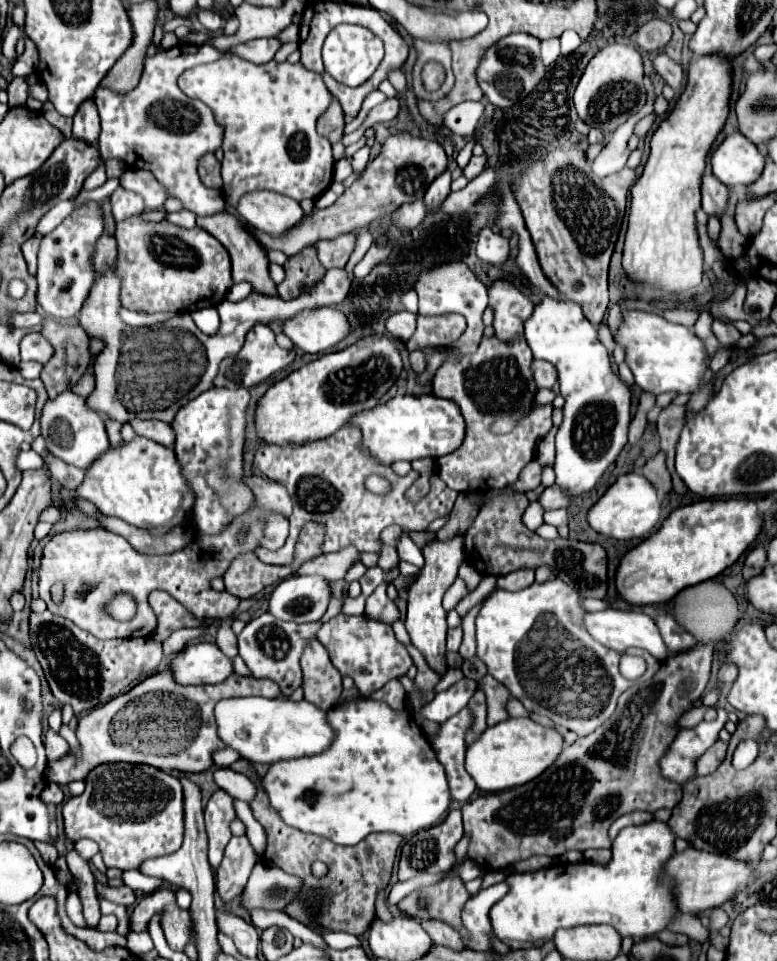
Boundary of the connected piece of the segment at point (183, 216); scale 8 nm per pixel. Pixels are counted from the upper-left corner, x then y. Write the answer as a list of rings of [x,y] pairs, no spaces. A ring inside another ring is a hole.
[[[178,211],[178,213],[168,213],[166,215],[166,221],[178,225],[178,227],[184,227],[184,229],[192,229],[196,227],[196,215],[190,213],[190,211]]]

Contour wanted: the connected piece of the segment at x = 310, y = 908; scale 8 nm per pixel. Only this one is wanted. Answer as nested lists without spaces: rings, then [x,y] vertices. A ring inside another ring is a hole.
[[[240,759],[240,761],[232,763],[230,769],[246,775],[256,785],[256,797],[250,801],[250,809],[252,809],[256,821],[264,827],[266,837],[268,837],[264,861],[268,861],[268,865],[272,865],[272,867],[278,867],[278,869],[302,879],[300,891],[296,893],[294,901],[286,905],[284,911],[292,919],[304,923],[306,927],[310,927],[316,933],[318,933],[318,927],[322,927],[328,931],[352,933],[356,937],[364,935],[364,931],[370,927],[370,921],[374,915],[376,893],[378,893],[378,889],[386,887],[390,881],[394,857],[402,843],[402,837],[396,833],[376,833],[376,835],[364,837],[358,845],[342,847],[328,839],[322,839],[320,835],[298,831],[298,829],[286,825],[280,819],[278,811],[274,811],[274,807],[270,805],[268,793],[262,787],[262,779],[260,779],[258,771],[254,769],[254,763]],[[314,861],[326,863],[328,873],[324,877],[316,877],[312,873]]]

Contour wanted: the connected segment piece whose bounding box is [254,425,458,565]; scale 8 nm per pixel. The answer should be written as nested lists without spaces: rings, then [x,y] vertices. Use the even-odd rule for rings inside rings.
[[[346,425],[336,435],[302,443],[302,445],[262,445],[254,457],[254,475],[266,477],[270,481],[282,483],[294,503],[290,515],[290,535],[274,553],[256,551],[258,559],[268,565],[290,565],[294,561],[294,549],[300,537],[300,531],[306,523],[320,523],[326,527],[322,553],[340,551],[348,545],[354,545],[360,553],[380,553],[380,533],[388,525],[400,525],[408,531],[426,531],[428,525],[452,511],[456,501],[456,491],[448,489],[438,475],[430,477],[430,493],[422,501],[408,501],[406,489],[418,479],[416,471],[400,477],[392,471],[390,465],[378,463],[378,459],[362,445],[362,433],[358,427]],[[372,473],[380,473],[386,479],[392,479],[392,495],[370,495],[364,491],[364,479]]]

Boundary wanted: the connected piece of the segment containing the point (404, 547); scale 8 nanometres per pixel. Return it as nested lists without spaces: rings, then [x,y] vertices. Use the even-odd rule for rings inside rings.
[[[403,534],[399,538],[396,549],[400,560],[408,561],[422,569],[424,565],[424,557],[422,555],[421,549],[411,540],[407,534]]]

